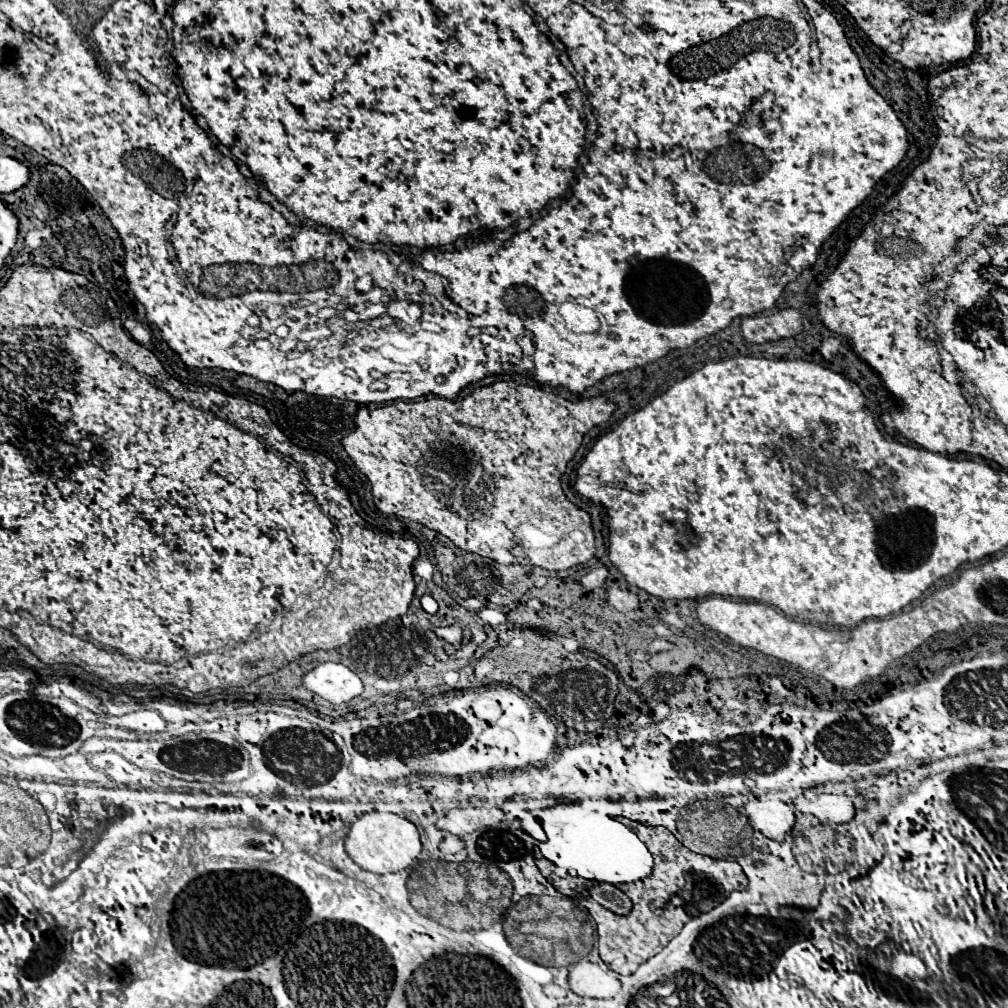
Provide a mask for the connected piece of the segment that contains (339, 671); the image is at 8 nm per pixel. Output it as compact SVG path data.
M324 662L312 672L306 672L302 684L334 706L360 696L364 690L362 680L348 666L338 662Z

